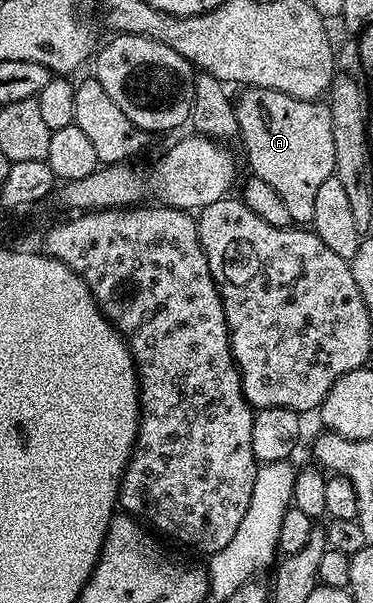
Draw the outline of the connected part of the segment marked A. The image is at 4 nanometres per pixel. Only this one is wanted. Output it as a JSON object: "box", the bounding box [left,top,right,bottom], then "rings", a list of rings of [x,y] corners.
{"box":[235,87,335,225],"rings":[[[248,87],[242,93],[244,95],[235,103],[235,116],[239,122],[238,138],[243,139],[243,147],[247,150],[250,174],[267,182],[276,193],[281,193],[281,201],[285,201],[289,208],[292,224],[310,225],[313,221],[313,205],[317,201],[317,189],[321,189],[321,184],[335,173],[330,106],[319,99],[294,99],[264,87]]]}

